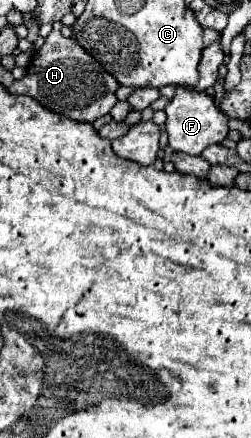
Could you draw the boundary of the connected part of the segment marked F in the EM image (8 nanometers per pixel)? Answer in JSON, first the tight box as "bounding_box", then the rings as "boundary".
{"bounding_box":[165,87,227,155],"boundary":[[[181,87],[175,89],[173,99],[165,107],[167,113],[167,135],[169,135],[169,145],[175,151],[187,153],[187,155],[201,155],[201,151],[213,143],[221,143],[227,133],[227,117],[215,107],[213,97],[201,93],[201,91],[185,91]]]}

